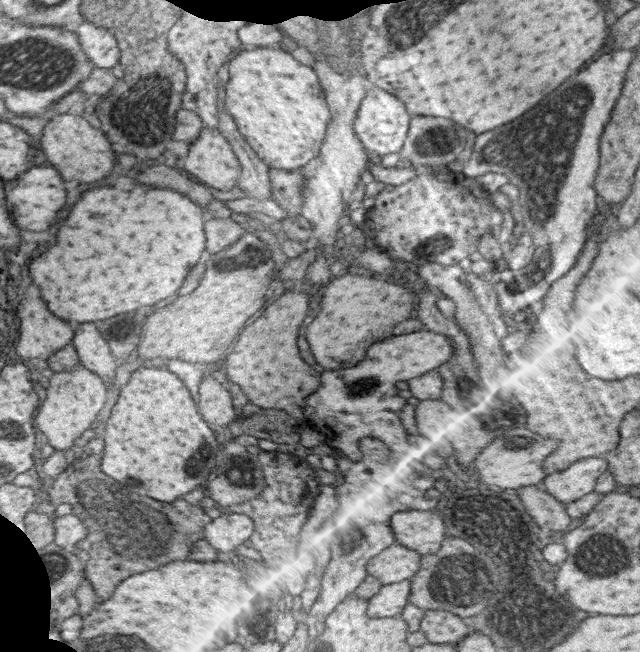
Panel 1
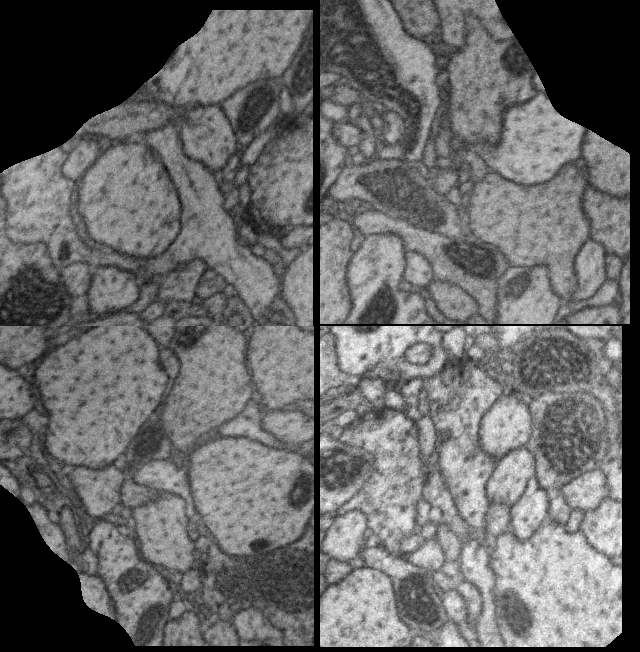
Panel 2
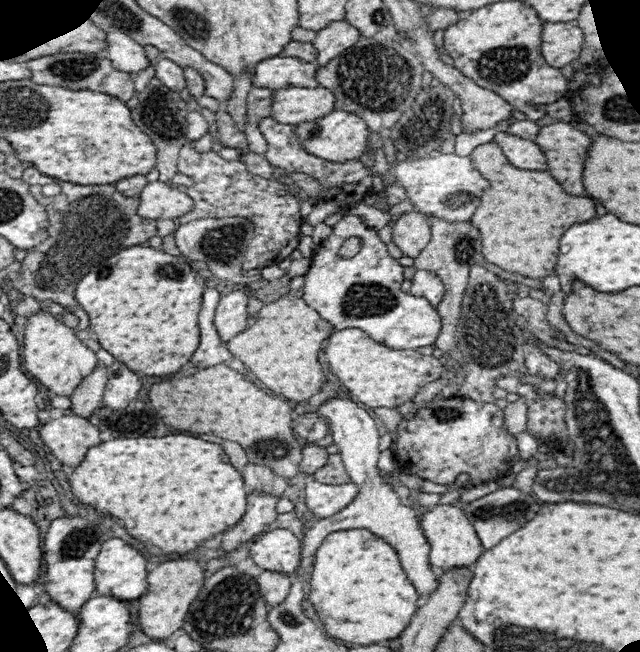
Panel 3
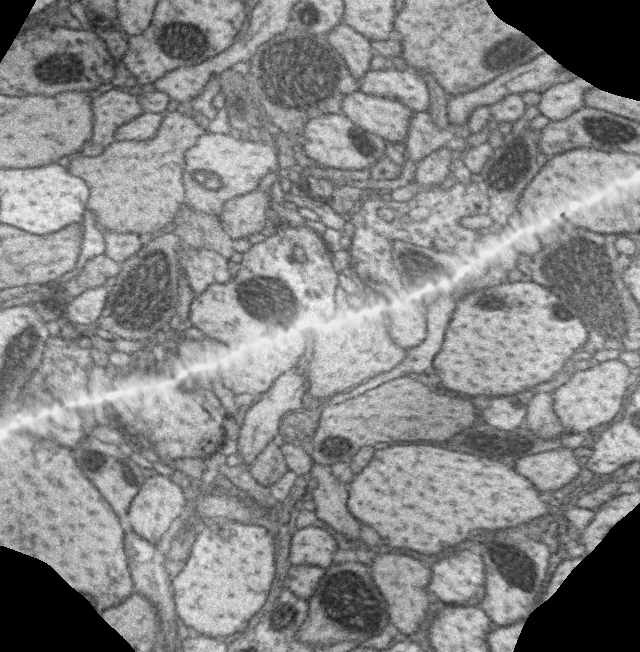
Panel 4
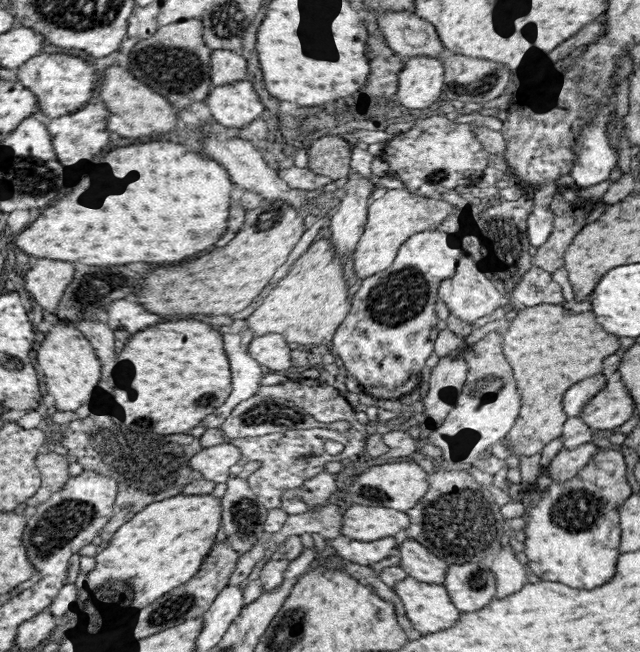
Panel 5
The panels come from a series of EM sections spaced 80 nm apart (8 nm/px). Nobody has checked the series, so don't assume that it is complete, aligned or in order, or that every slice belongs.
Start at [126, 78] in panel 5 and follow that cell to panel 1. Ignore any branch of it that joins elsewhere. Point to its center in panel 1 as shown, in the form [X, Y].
[84, 154]

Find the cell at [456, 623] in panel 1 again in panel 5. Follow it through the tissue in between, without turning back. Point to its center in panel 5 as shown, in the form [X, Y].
[419, 564]

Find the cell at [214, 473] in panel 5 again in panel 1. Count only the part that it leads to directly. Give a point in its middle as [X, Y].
[236, 529]

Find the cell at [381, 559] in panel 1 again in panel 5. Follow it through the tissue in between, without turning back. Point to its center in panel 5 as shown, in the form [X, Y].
[363, 523]

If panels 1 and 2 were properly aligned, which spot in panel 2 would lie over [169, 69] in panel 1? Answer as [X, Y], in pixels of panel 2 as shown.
[25, 250]

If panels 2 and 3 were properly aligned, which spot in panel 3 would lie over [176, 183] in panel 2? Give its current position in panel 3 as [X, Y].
[399, 556]

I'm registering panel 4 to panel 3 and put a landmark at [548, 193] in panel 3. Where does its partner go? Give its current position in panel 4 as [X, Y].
[114, 157]

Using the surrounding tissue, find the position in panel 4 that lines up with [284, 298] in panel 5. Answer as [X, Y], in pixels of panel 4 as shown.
[367, 364]

